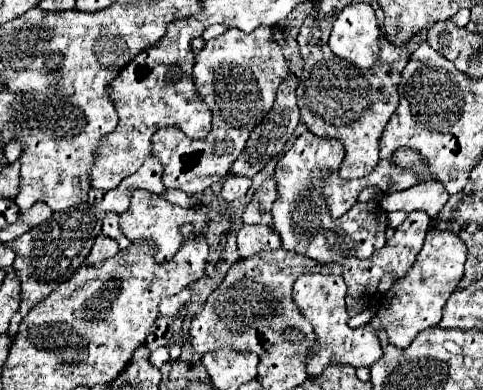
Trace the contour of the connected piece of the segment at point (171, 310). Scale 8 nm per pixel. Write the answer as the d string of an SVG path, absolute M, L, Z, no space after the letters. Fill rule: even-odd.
M183 289L181 293L177 293L177 295L173 295L173 297L165 297L165 299L161 301L159 309L161 309L163 315L171 315L171 317L175 317L177 311L189 301L189 297L191 297L191 291L189 291L189 289Z

